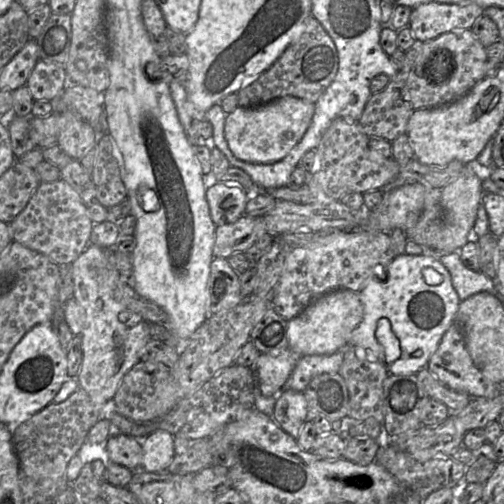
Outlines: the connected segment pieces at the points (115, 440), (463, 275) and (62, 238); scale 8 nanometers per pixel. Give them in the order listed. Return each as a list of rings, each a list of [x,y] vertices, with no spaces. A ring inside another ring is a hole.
[[[117,433],[106,440],[105,447],[109,463],[124,466],[132,472],[142,471],[143,450],[140,439]]]
[[[459,252],[440,255],[438,260],[450,273],[452,286],[461,301],[479,292],[496,294],[496,281],[480,271],[468,269],[462,263]]]
[[[64,180],[41,182],[24,210],[9,224],[13,241],[39,252],[58,265],[72,264],[90,245],[94,223],[88,206]]]

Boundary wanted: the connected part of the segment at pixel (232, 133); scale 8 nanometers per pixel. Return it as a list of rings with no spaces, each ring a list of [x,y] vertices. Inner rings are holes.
[[[284,96],[255,106],[240,107],[226,115],[224,136],[233,155],[248,163],[272,164],[283,159],[307,131],[315,104]]]

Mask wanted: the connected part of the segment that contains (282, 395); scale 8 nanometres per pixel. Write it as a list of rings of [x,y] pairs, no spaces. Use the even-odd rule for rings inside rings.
[[[283,388],[276,396],[272,418],[295,439],[307,421],[308,405],[304,392]]]

